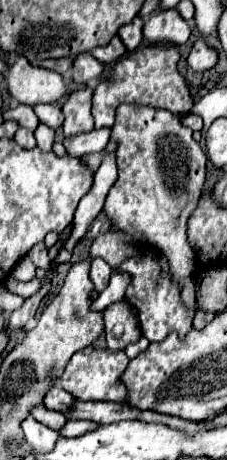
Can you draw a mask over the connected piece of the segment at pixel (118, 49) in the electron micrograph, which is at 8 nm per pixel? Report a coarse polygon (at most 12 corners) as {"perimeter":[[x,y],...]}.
{"perimeter":[[113,37],[107,47],[91,51],[97,61],[107,65],[125,55],[125,45]]}

